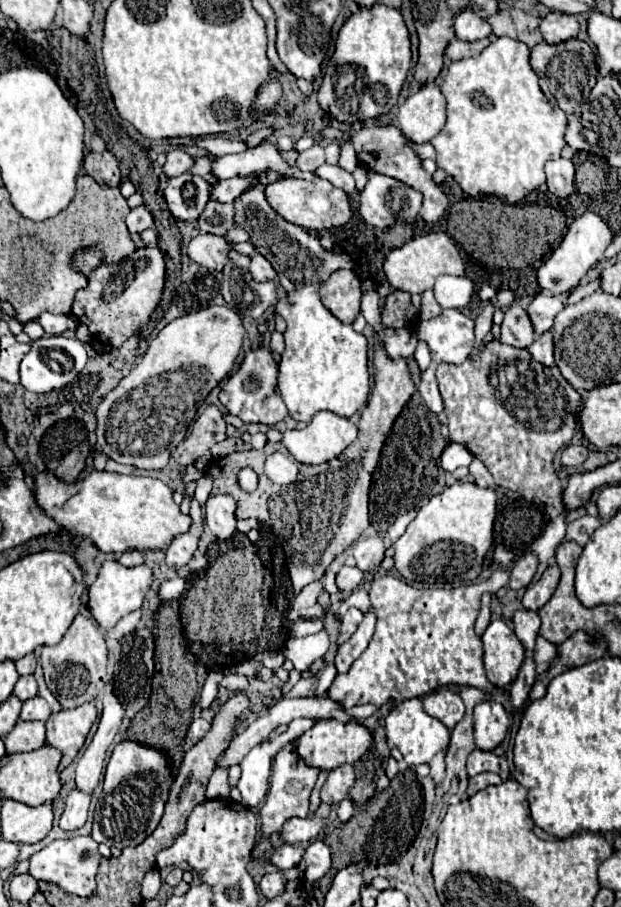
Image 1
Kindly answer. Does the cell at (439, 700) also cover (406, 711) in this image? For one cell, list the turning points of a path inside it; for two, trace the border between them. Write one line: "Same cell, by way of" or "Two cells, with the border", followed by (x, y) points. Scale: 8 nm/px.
Two cells, with the border (421, 698), (424, 711), (428, 713), (430, 717), (435, 717), (436, 719), (438, 719), (438, 721), (440, 721), (440, 723), (443, 723), (451, 732)

